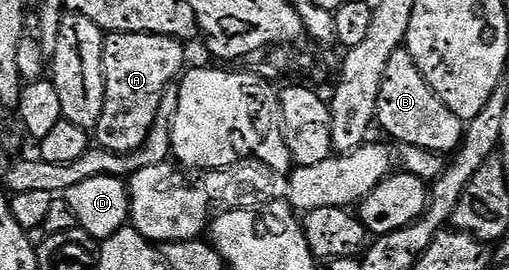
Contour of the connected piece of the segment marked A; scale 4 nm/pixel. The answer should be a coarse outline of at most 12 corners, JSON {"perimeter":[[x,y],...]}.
{"perimeter":[[108,33],[100,149],[142,147],[188,64],[169,35]]}

